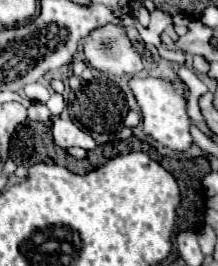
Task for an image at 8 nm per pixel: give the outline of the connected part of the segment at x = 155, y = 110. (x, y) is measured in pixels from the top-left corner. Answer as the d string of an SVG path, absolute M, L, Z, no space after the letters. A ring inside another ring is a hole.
M132 77L128 85L140 105L144 133L160 141L164 147L186 151L192 143L192 135L190 135L190 117L186 115L186 101L182 97L182 85L154 77L144 77L144 79Z

